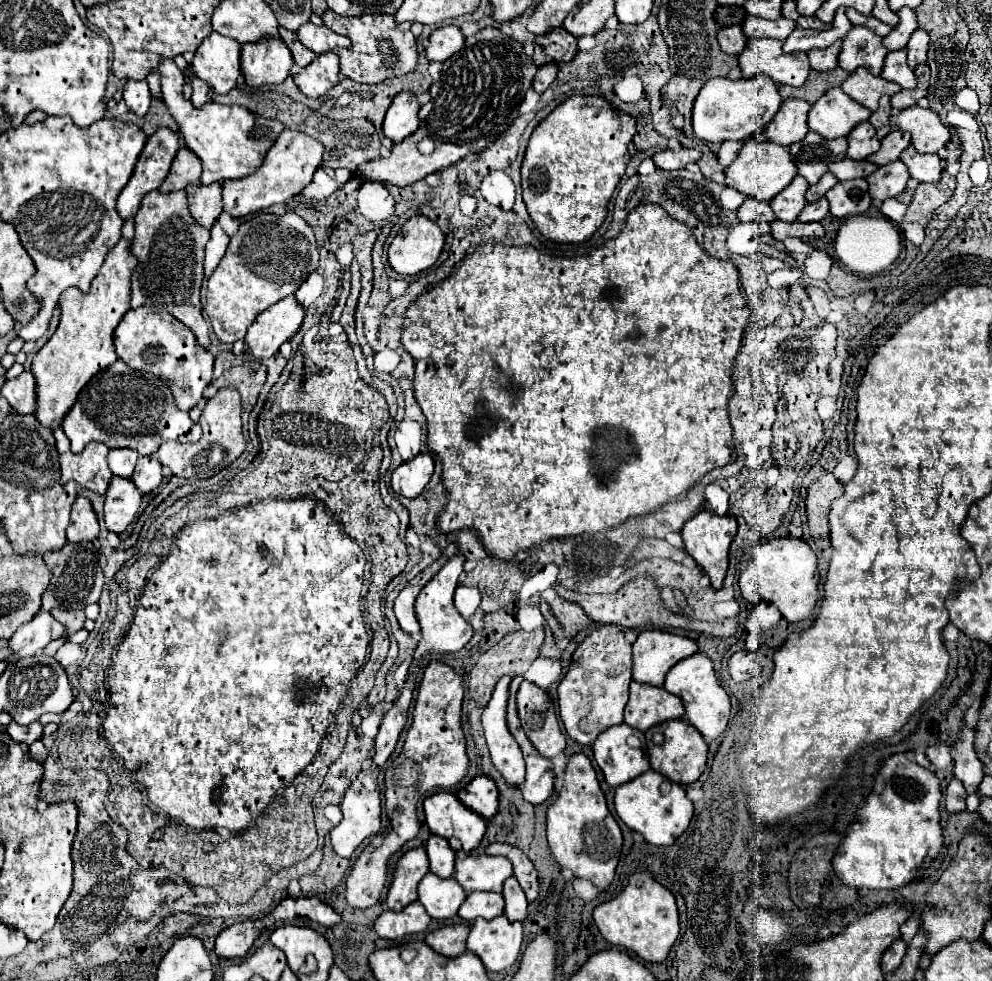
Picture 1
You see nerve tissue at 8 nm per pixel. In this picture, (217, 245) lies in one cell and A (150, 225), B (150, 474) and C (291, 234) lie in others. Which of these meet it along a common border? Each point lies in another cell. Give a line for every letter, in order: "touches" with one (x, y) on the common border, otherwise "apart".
A: touches (204, 253)
B: apart
C: touches (221, 258)

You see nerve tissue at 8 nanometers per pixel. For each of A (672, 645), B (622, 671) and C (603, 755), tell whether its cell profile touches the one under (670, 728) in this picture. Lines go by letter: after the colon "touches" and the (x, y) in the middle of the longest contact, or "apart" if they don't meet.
A: apart
B: apart
C: touches (648, 756)

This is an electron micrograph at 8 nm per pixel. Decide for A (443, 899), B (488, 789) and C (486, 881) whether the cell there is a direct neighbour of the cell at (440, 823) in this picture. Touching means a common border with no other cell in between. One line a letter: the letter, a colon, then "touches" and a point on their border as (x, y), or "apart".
A: apart
B: touches (469, 807)
C: touches (462, 852)

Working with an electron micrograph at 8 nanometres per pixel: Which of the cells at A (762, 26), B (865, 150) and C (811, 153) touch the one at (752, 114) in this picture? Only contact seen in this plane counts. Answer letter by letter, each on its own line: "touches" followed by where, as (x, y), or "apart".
A: apart
B: apart
C: apart

